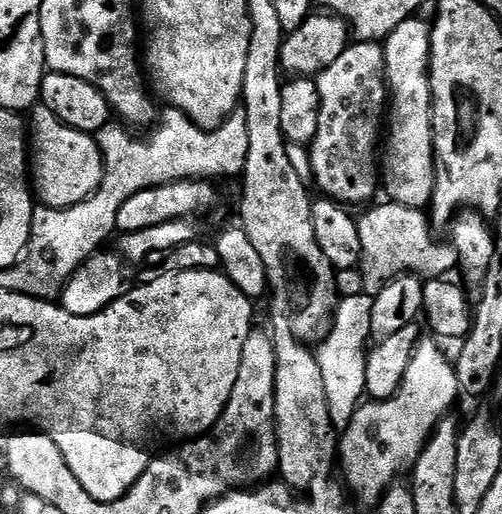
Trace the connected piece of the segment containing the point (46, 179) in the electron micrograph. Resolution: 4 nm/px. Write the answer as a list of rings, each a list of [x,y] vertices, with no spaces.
[[[36,105],[29,112],[29,179],[42,206],[65,209],[85,201],[101,185],[103,154],[98,138],[66,127],[53,109]]]

